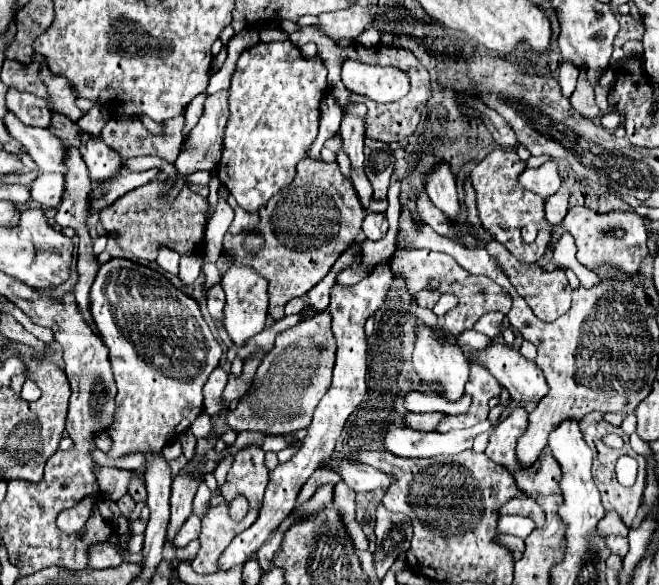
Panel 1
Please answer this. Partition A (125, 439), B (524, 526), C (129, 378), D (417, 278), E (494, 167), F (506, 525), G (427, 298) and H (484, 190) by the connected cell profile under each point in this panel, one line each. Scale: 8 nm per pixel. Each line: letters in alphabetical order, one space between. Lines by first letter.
A C
B F
D
E H
G

